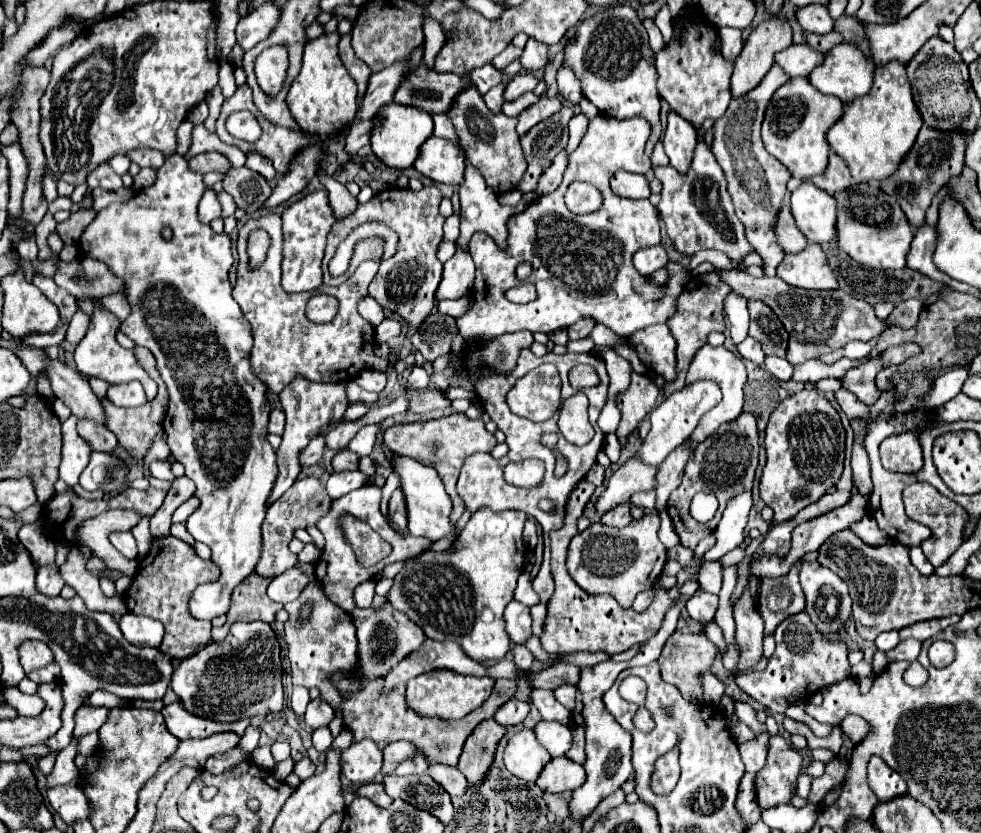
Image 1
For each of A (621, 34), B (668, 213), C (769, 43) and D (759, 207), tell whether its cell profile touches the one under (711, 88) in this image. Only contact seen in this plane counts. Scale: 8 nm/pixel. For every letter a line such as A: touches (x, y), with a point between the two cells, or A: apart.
A: touches (657, 76)
B: touches (704, 142)
C: touches (729, 80)
D: touches (724, 112)

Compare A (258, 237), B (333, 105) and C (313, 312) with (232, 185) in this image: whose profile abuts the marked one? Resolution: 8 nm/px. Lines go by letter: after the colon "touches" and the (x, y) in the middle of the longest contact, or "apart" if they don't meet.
A: apart
B: apart
C: apart

